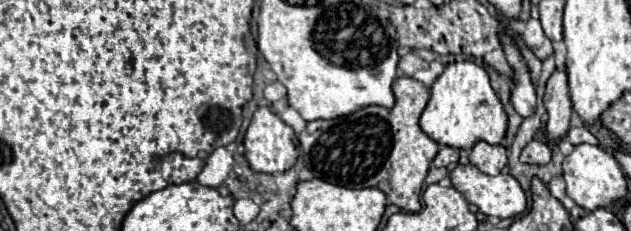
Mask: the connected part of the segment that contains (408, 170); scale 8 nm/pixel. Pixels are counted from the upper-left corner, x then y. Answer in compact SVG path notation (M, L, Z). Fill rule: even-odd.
M397 77L393 81L393 93L397 101L389 111L369 105L347 117L307 123L299 135L303 163L323 181L351 189L377 187L387 195L389 203L403 211L419 211L421 187L439 151L439 145L419 127L419 117L429 101L429 87L413 77Z

